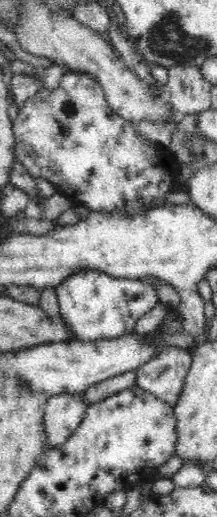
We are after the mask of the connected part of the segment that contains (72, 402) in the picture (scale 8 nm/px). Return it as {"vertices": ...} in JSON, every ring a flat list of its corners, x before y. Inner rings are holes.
{"vertices":[[60,393,50,397,43,417,45,451,58,449,68,441,86,415,88,407,90,404,86,404,81,393]]}

